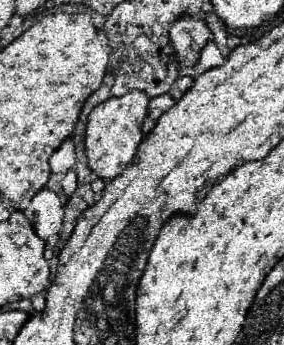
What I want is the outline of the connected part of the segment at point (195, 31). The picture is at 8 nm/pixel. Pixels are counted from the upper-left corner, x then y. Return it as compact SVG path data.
M182 17L182 21L174 21L174 29L170 29L170 41L180 61L186 65L196 63L208 39L210 39L208 27L194 17Z

